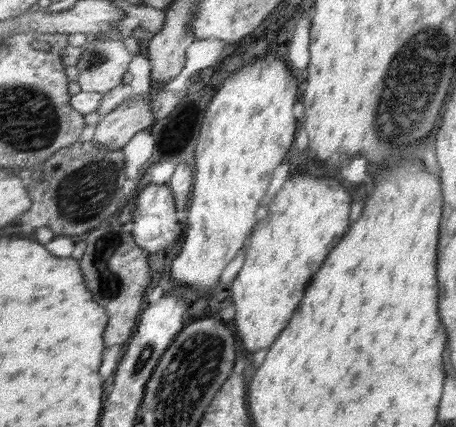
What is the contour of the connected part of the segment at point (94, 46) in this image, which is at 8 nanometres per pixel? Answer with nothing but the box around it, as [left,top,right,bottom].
[73,33,134,95]

